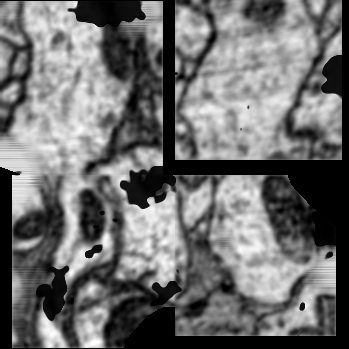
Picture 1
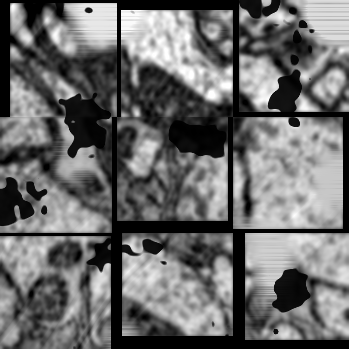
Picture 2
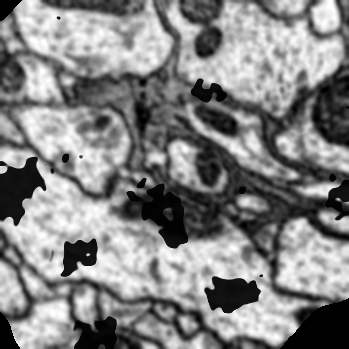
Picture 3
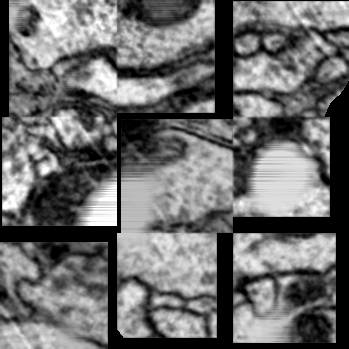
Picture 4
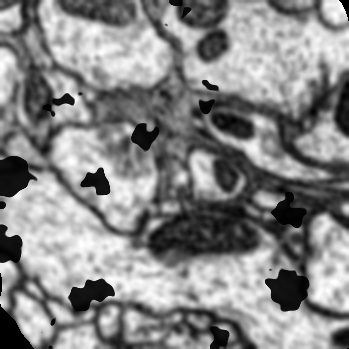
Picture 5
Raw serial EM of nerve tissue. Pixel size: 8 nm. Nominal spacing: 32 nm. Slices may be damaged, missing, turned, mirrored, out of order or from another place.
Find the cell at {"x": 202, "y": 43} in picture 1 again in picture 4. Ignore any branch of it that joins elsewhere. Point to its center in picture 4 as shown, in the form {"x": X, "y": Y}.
{"x": 121, "y": 319}

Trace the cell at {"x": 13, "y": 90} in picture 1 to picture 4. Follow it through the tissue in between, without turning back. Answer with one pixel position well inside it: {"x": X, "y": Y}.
{"x": 271, "y": 43}

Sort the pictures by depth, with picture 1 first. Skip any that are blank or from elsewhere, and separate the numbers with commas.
1, 3, 5, 2, 4

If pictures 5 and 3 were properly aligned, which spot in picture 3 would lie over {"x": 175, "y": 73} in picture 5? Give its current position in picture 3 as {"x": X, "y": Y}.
{"x": 170, "y": 65}

